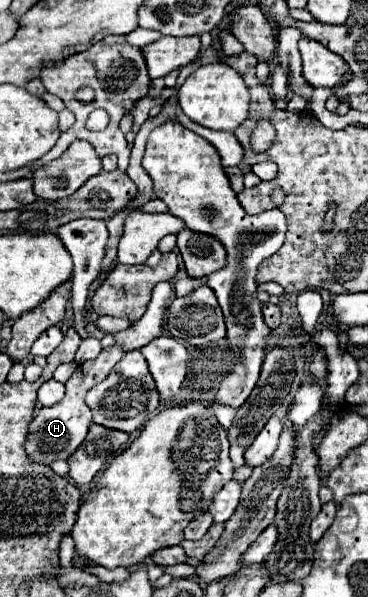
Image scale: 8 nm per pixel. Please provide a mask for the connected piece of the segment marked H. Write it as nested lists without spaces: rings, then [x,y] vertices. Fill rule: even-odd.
[[[113,344],[101,350],[101,354],[95,360],[87,360],[83,364],[79,364],[79,368],[73,372],[73,376],[65,382],[65,398],[61,402],[57,402],[55,406],[49,408],[41,408],[35,418],[31,420],[29,428],[27,428],[27,440],[25,440],[25,452],[31,458],[31,462],[49,466],[55,460],[69,460],[69,456],[83,444],[89,426],[91,426],[91,418],[93,412],[91,408],[85,404],[85,396],[87,392],[99,382],[103,380],[111,368],[125,356],[125,348],[121,344]]]

